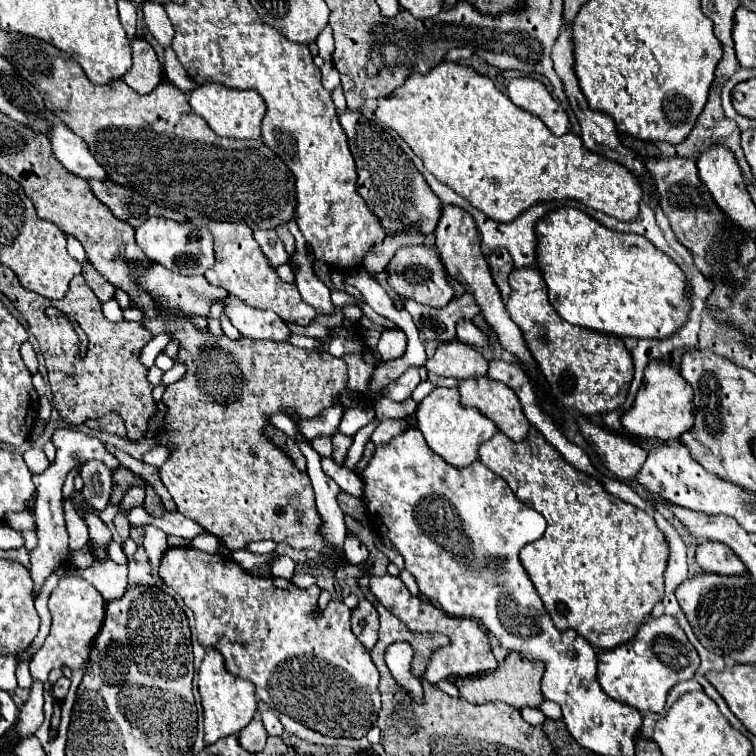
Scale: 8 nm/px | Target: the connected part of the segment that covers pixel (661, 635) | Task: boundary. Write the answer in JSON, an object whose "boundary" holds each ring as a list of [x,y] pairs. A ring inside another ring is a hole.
{"boundary":[[[671,615],[663,617],[649,617],[637,631],[637,635],[627,641],[625,645],[619,645],[611,651],[605,651],[599,655],[599,683],[603,691],[625,703],[635,707],[641,713],[653,711],[661,713],[665,707],[665,699],[671,687],[675,687],[681,681],[691,679],[699,669],[699,655],[695,647],[689,643],[687,635],[679,627],[677,619]],[[643,643],[643,651],[637,651],[635,645]]]}

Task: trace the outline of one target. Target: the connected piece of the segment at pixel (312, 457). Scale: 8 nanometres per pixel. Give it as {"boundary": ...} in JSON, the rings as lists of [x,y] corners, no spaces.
{"boundary":[[[299,443],[301,453],[307,457],[307,473],[311,477],[313,489],[315,489],[315,497],[317,497],[317,513],[319,513],[319,533],[323,537],[325,543],[329,543],[333,547],[331,553],[321,555],[319,559],[307,559],[303,565],[305,567],[321,567],[323,563],[331,563],[335,567],[341,567],[343,563],[347,563],[345,551],[343,551],[343,541],[347,535],[347,527],[345,527],[345,515],[337,505],[337,495],[341,491],[341,487],[323,473],[321,469],[321,457],[317,455],[315,449],[311,449],[305,443]]]}

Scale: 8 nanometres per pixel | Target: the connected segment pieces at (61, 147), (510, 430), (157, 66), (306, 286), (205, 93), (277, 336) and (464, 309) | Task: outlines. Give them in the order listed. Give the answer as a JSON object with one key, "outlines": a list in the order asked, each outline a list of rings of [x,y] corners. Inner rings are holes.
{"outlines":[[[[55,123],[49,131],[49,139],[53,145],[55,157],[61,161],[61,165],[67,171],[71,171],[73,175],[77,175],[81,179],[107,181],[105,169],[89,153],[85,141],[81,137],[73,135],[65,123]]],[[[489,377],[461,379],[459,395],[461,395],[461,405],[479,409],[509,439],[513,441],[525,439],[529,431],[529,421],[521,411],[517,395],[513,393],[513,389],[505,387],[505,383],[497,383]]],[[[145,39],[133,41],[133,65],[129,73],[125,73],[123,81],[135,89],[139,95],[151,93],[153,87],[161,83],[163,67],[153,51],[153,47]]],[[[294,220],[289,221],[286,227],[297,239],[297,251],[291,257],[291,261],[295,267],[295,285],[301,293],[303,301],[309,303],[311,307],[315,307],[317,313],[333,313],[335,305],[331,303],[329,287],[323,281],[319,281],[319,277],[313,273],[315,257],[313,257],[311,249],[307,247],[307,243],[305,243],[305,239],[303,239],[303,235],[301,235]]],[[[205,83],[191,91],[189,105],[197,115],[201,115],[207,125],[221,137],[235,139],[261,139],[261,121],[265,117],[265,101],[255,91],[239,91],[231,87],[223,87],[219,83]]],[[[237,297],[225,299],[225,313],[235,325],[235,329],[251,339],[267,339],[277,343],[287,343],[291,337],[291,331],[287,323],[273,311],[259,311]]],[[[465,293],[461,299],[451,301],[441,309],[421,305],[417,301],[407,301],[405,307],[409,313],[413,313],[413,321],[419,323],[419,333],[425,339],[433,339],[433,341],[453,341],[457,319],[459,317],[471,319],[481,311],[473,301],[473,293]]]]}

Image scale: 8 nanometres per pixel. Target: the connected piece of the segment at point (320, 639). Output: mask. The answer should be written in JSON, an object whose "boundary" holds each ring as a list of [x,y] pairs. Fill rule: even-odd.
{"boundary":[[[173,547],[165,553],[165,557],[161,559],[161,567],[159,567],[159,573],[165,581],[167,587],[171,587],[171,595],[177,595],[176,601],[186,614],[189,623],[195,623],[195,629],[197,629],[197,641],[203,645],[203,647],[213,647],[217,649],[223,659],[225,659],[225,669],[237,677],[243,677],[247,681],[251,681],[255,685],[255,695],[267,703],[269,707],[277,709],[279,713],[283,715],[289,715],[291,719],[295,719],[297,723],[321,733],[321,735],[329,735],[329,737],[363,737],[367,735],[367,731],[377,723],[377,713],[381,709],[381,699],[379,699],[379,671],[377,667],[373,665],[371,657],[369,657],[369,651],[357,641],[357,637],[353,635],[351,631],[351,611],[343,605],[343,601],[339,599],[333,599],[329,601],[329,605],[321,611],[321,613],[315,613],[317,609],[317,599],[319,599],[319,593],[321,589],[317,585],[311,585],[307,589],[299,589],[295,587],[289,579],[279,579],[279,577],[269,577],[269,579],[263,579],[263,577],[255,577],[251,573],[247,573],[241,565],[237,565],[233,559],[223,559],[221,555],[209,555],[205,551],[197,551],[197,549],[191,549],[191,547]]]}

